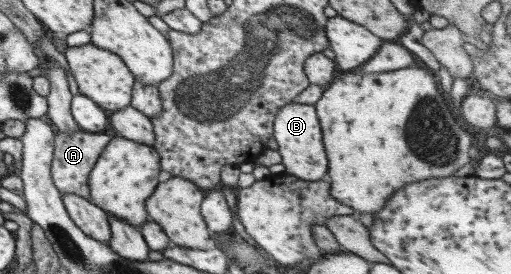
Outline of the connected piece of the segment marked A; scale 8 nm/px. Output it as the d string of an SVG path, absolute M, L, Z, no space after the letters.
M81 129L70 134L58 131L53 135L51 179L60 195L74 194L86 200L90 199L87 186L88 174L109 140L110 136L104 133L89 133Z

